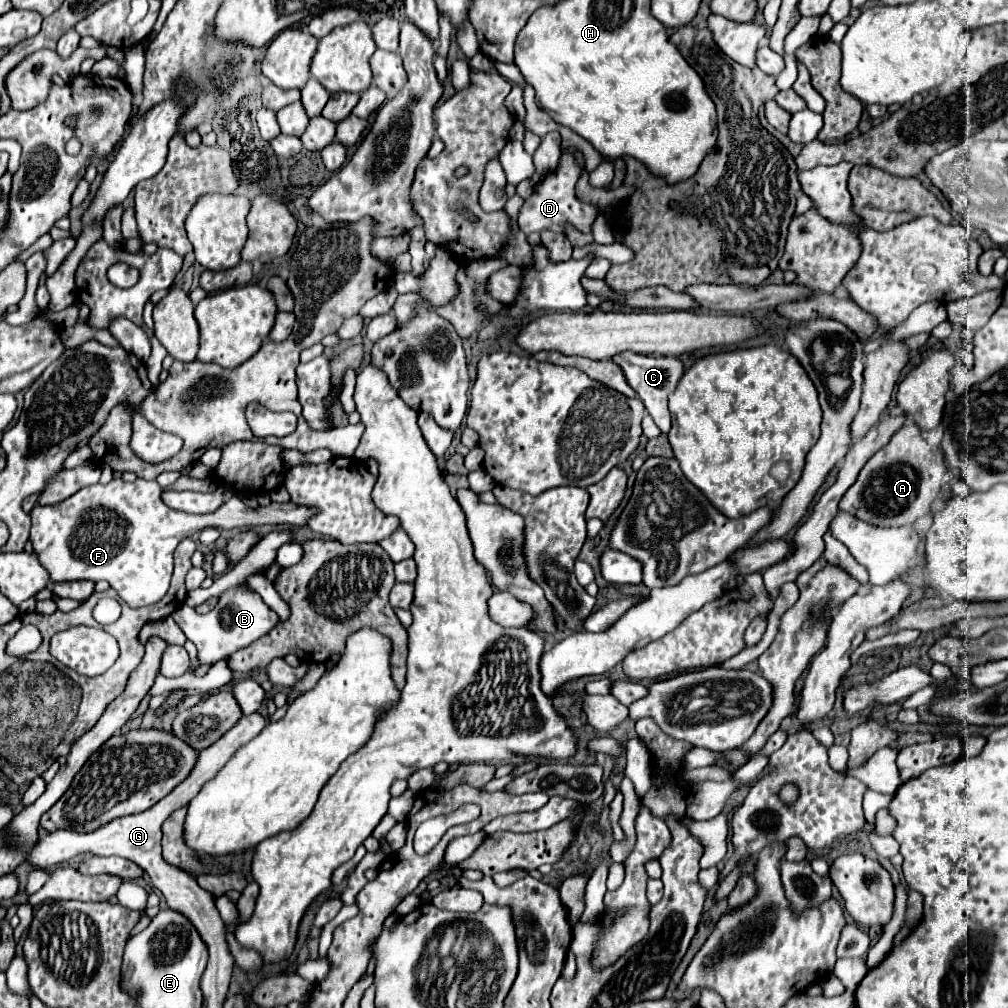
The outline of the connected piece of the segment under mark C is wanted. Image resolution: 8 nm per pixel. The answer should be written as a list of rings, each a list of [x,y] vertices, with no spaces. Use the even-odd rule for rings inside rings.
[[[622,351],[618,355],[614,355],[612,359],[626,375],[628,385],[636,391],[638,399],[644,403],[644,407],[648,409],[648,413],[652,415],[654,423],[660,427],[660,431],[666,435],[670,431],[670,411],[668,411],[668,395],[674,391],[674,387],[678,385],[682,373],[684,373],[684,365],[678,359],[670,359],[670,357],[652,357],[652,355],[640,355],[640,353],[632,353],[632,351]]]

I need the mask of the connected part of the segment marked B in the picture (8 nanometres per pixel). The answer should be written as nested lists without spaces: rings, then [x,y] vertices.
[[[246,579],[240,581],[238,585],[226,589],[224,593],[220,593],[218,603],[210,613],[198,615],[192,607],[182,605],[178,611],[174,611],[172,617],[178,623],[178,627],[184,631],[188,641],[192,641],[196,645],[200,665],[228,659],[234,651],[248,647],[250,643],[260,639],[262,635],[266,635],[278,623],[278,615],[262,601],[262,597],[256,591],[252,591],[248,587]]]

